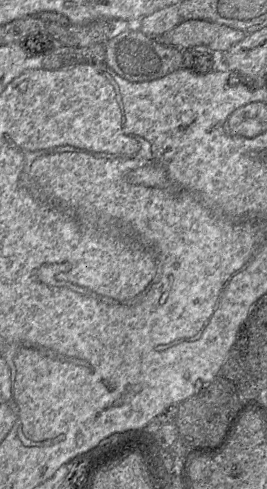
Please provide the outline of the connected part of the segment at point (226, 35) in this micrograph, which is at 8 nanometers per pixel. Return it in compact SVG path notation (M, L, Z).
M185 20L158 37L165 45L187 50L207 47L225 52L246 37L247 33L206 20Z

